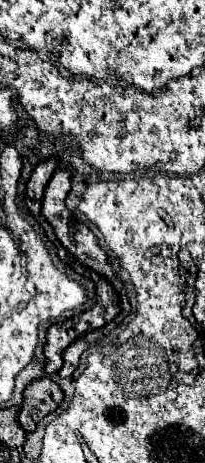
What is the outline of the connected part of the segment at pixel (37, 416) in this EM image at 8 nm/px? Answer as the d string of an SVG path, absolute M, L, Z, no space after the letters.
M49 376L33 380L23 392L23 404L17 416L21 428L25 432L33 432L35 424L47 414L55 412L61 402L63 402L63 392Z

